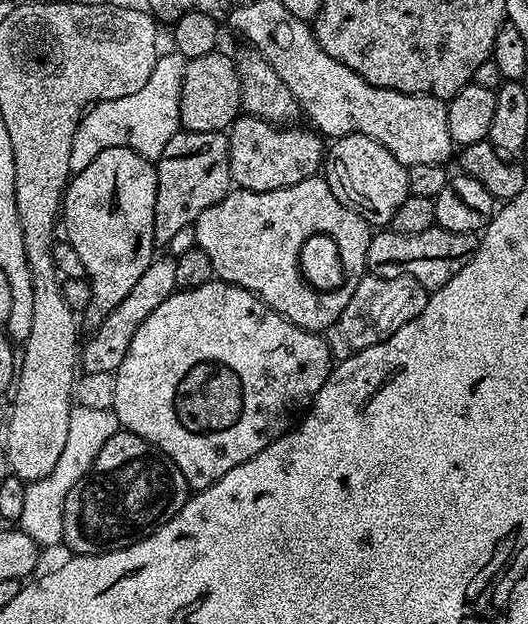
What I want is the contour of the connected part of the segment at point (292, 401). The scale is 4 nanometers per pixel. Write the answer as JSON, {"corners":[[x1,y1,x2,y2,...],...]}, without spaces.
{"corners":[[210,281,198,287,174,291,171,297,167,297,167,301,163,301,163,305,159,305,159,309,155,309,155,313,151,313,151,317,147,317,147,321,143,321,143,325,139,325,139,329,135,329,135,337,131,337,131,349,127,349,123,365,119,365,119,369,115,372,113,412,117,414,118,424,124,430,135,433,158,447,183,473,190,488,200,489,219,481,223,473,231,473,235,465,243,465,243,461,255,457,255,453,267,449,267,445,271,445,290,430,298,422,302,412,316,399,319,389,327,381,334,366,335,360,324,334,308,331,287,321,252,291,230,283]]}

